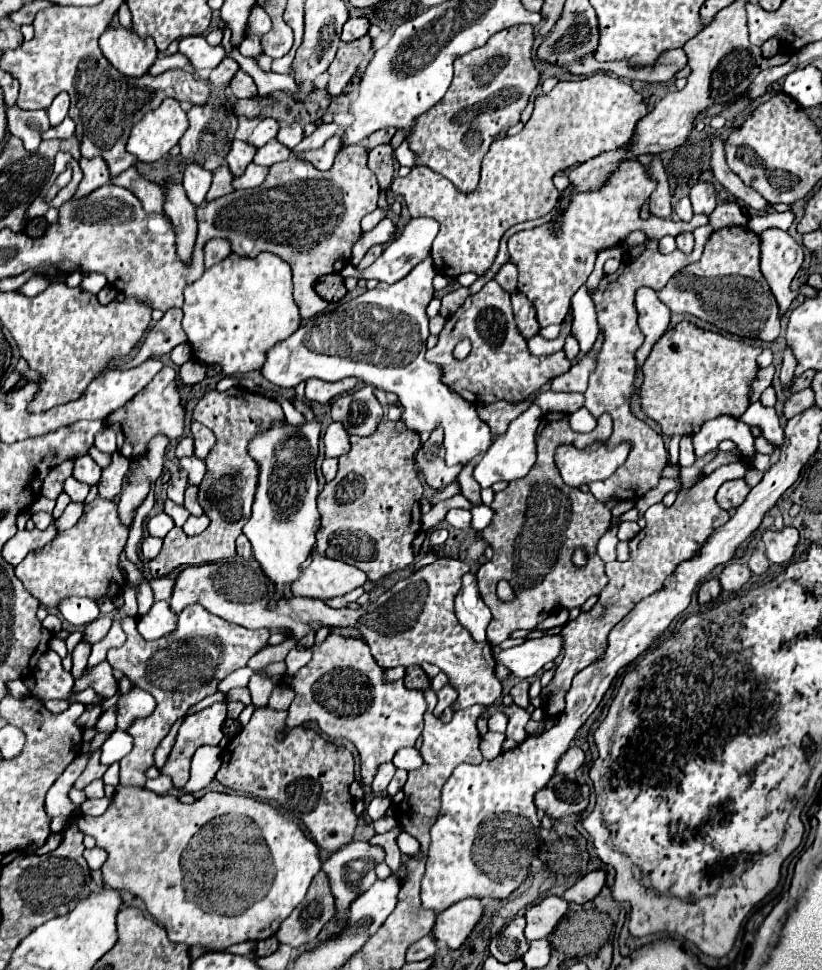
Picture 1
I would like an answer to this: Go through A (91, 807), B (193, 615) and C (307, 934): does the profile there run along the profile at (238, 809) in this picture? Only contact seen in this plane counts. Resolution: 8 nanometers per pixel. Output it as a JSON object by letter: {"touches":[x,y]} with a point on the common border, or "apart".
{"A":{"touches":[97,815]},"B":{"touches":[131,786]},"C":{"touches":[297,905]}}

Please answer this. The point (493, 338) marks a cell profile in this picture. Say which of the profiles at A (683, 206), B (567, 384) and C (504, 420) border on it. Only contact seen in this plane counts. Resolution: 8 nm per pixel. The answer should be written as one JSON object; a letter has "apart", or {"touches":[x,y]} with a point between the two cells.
{"A":"apart","B":{"touches":[560,374]},"C":{"touches":[513,402]}}

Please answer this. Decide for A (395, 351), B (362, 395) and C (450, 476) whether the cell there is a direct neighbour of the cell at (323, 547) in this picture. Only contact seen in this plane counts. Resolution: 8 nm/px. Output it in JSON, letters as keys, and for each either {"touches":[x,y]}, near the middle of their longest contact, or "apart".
{"A":{"touches":[409,427]},"B":{"touches":[370,434]},"C":{"touches":[416,463]}}

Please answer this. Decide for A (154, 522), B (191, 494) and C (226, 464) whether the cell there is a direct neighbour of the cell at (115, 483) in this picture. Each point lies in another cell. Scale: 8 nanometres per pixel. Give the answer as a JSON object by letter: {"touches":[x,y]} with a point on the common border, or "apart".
{"A":"apart","B":"apart","C":"apart"}

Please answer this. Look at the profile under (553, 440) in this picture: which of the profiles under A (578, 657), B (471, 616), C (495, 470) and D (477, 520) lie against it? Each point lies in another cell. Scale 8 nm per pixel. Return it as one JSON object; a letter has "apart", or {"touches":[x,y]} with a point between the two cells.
{"A":{"touches":[607,578]},"B":{"touches":[485,604]},"C":{"touches":[535,450]},"D":{"touches":[491,517]}}

